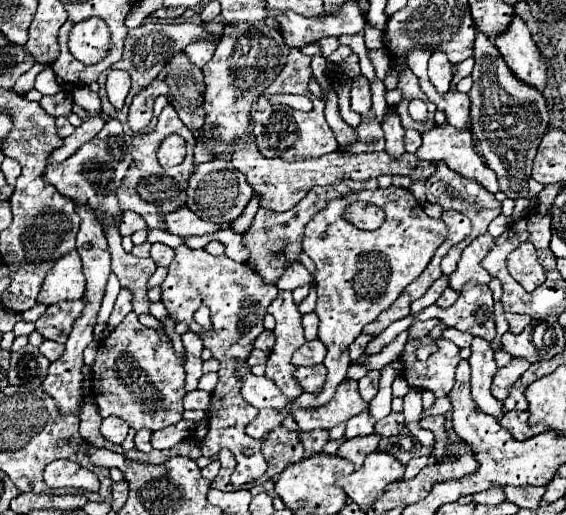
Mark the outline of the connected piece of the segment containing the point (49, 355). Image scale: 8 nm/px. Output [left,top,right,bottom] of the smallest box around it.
[40,341,64,361]

